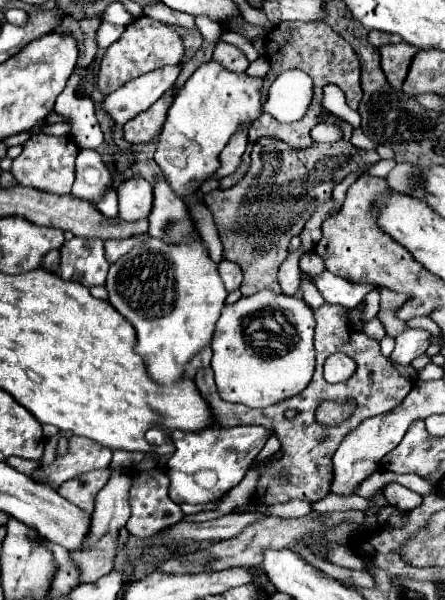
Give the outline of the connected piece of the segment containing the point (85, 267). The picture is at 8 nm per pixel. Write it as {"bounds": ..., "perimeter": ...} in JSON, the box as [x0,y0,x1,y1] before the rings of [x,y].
{"bounds":[61,238,109,286],"perimeter":[[[73,238],[61,248],[63,280],[73,280],[83,286],[103,286],[109,270],[103,240],[99,238]]]}

